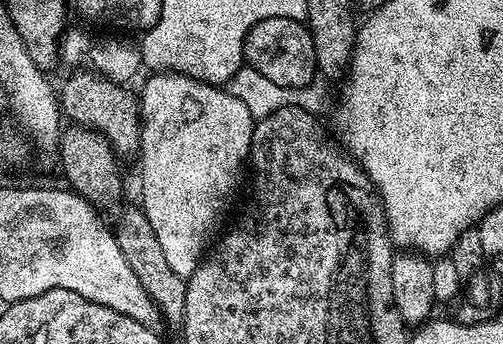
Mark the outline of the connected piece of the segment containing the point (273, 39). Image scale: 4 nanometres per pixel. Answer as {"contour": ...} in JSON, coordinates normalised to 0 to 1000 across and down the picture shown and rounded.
{"contour":[[[535,49],[535,61],[511,61],[487,108],[483,169],[533,244],[563,253],[614,250],[630,227],[622,108],[608,64],[575,49]]]}

